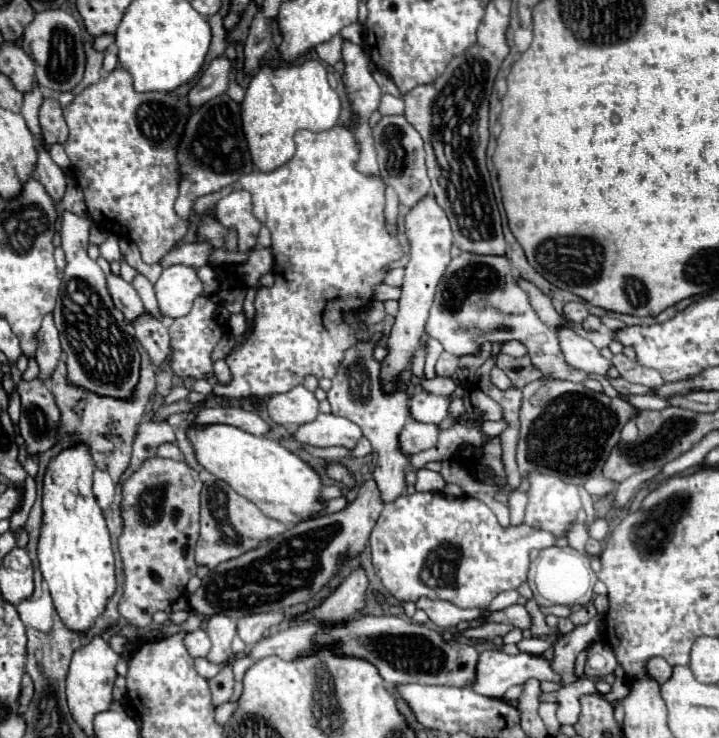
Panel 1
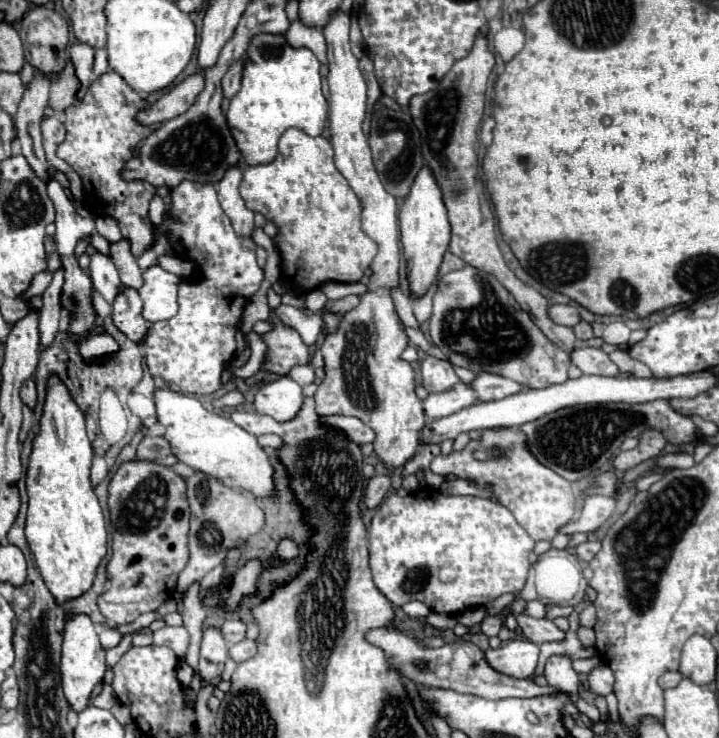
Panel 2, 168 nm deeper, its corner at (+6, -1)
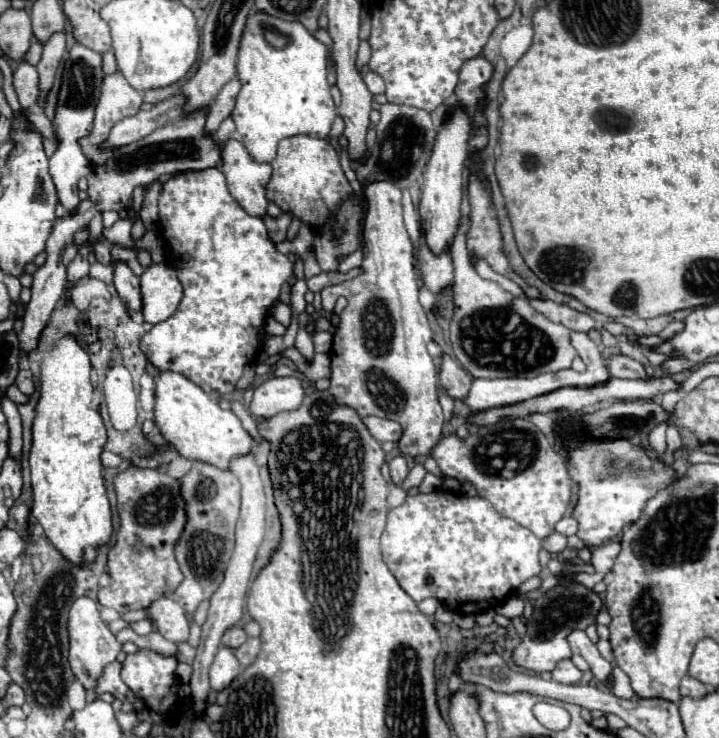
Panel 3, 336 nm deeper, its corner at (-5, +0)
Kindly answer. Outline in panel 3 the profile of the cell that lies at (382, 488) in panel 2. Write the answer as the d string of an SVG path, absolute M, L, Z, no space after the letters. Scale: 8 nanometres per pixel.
M396 456L388 464L390 464L390 476L392 476L392 480L400 486L406 480L406 476L408 476L408 462L406 462L406 458L404 456Z

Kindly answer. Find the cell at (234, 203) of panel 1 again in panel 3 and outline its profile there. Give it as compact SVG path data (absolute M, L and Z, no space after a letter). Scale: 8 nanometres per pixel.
M230 138L222 146L220 168L236 202L250 216L266 216L266 186L272 176L272 166L254 162L246 148L238 140Z

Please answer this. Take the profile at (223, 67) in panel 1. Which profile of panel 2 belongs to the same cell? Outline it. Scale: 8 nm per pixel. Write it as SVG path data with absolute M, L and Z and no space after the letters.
M195 73L185 81L181 81L179 85L175 85L155 105L151 105L151 109L141 111L137 117L143 125L159 125L163 121L169 121L185 113L189 105L193 105L193 101L197 99L203 87L205 87L205 77L201 73Z

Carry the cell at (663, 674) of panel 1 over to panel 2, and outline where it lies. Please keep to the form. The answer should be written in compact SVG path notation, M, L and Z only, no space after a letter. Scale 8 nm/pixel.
M667 671L667 673L663 673L663 675L659 677L659 685L661 685L663 689L669 689L669 687L675 687L681 679L683 679L683 675L681 675L679 671Z

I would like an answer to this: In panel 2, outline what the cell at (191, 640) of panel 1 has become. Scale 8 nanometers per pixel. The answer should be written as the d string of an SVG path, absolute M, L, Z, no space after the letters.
M167 625L153 633L153 643L171 647L177 653L177 657L183 659L187 653L187 647L189 647L189 633L185 627L169 627Z

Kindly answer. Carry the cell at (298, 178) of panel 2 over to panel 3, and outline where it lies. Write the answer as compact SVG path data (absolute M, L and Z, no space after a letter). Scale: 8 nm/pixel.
M292 136L278 144L278 154L272 160L272 180L268 184L268 200L278 204L282 210L290 210L304 224L314 228L328 220L328 210L334 212L340 202L350 196L352 188L340 168L336 150L328 140L312 136Z

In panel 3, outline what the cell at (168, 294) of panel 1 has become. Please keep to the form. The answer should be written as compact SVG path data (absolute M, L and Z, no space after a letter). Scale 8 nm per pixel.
M150 264L140 276L142 316L150 324L164 322L182 300L182 286L170 264Z

